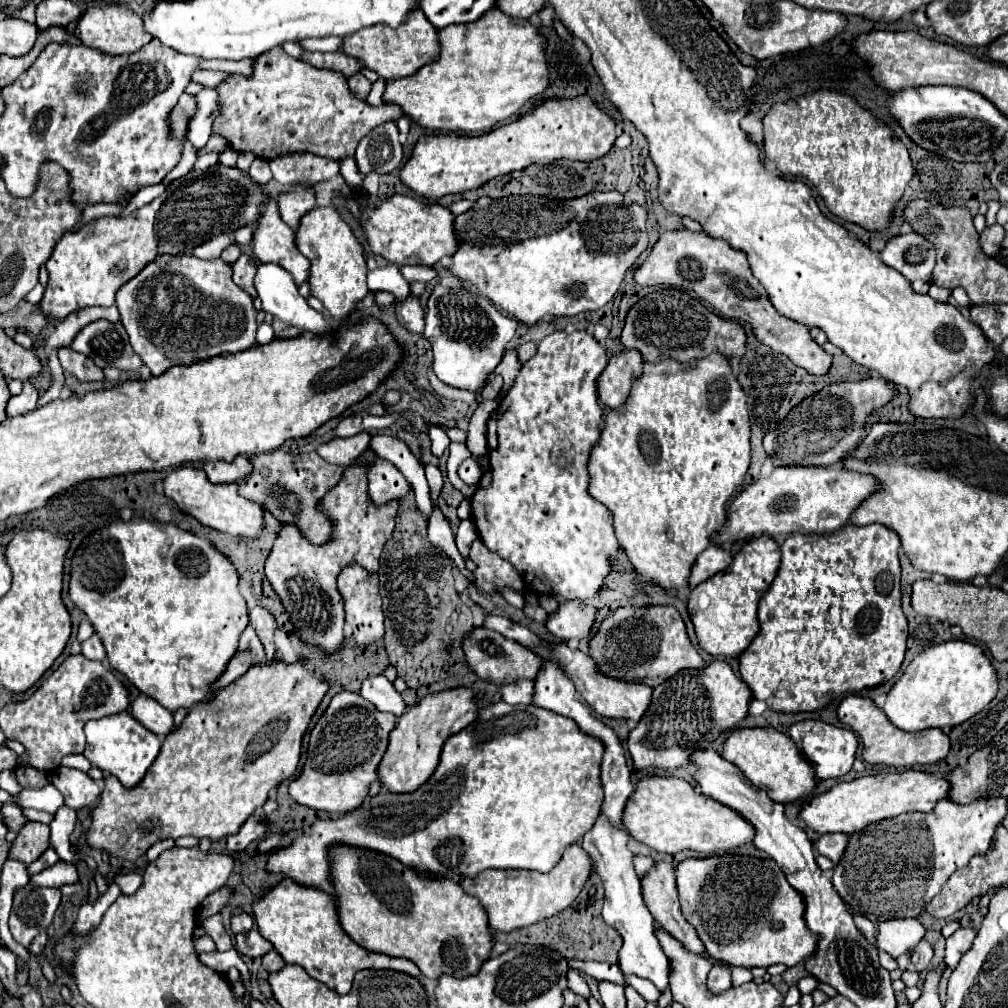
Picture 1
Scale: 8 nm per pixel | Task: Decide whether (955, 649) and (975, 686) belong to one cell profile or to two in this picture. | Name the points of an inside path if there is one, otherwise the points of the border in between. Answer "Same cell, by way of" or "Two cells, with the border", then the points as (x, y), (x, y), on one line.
Same cell, by way of (971, 671)

